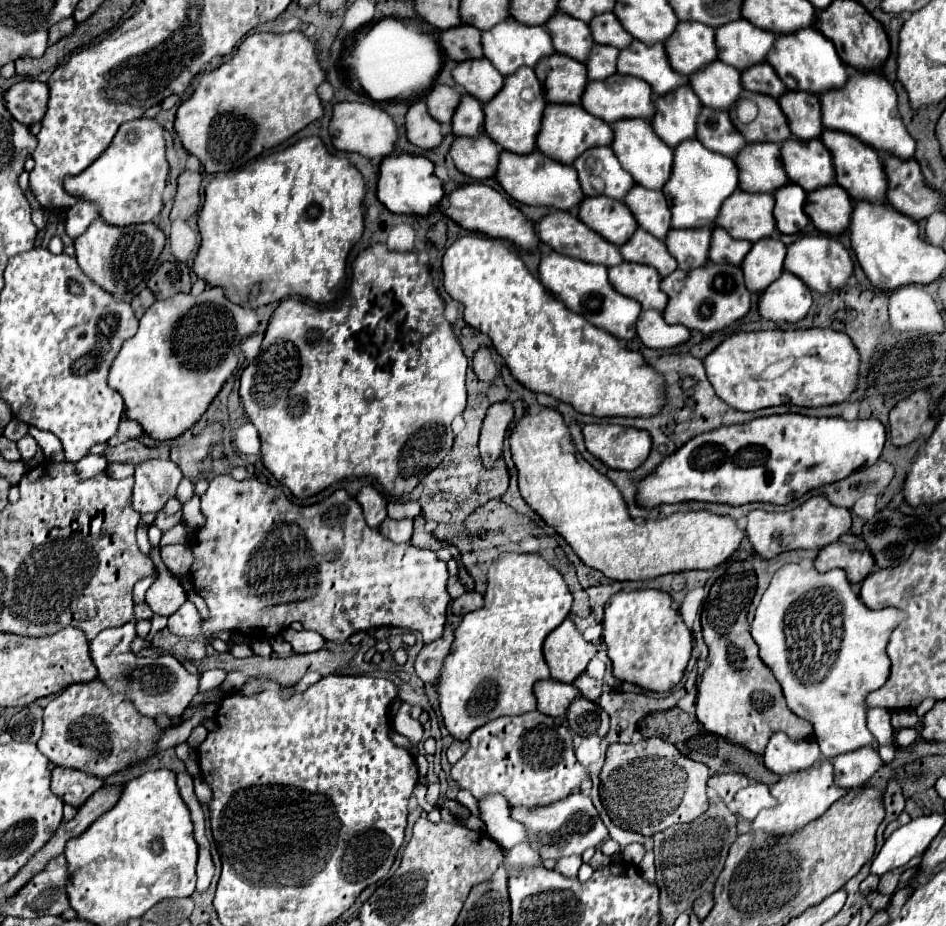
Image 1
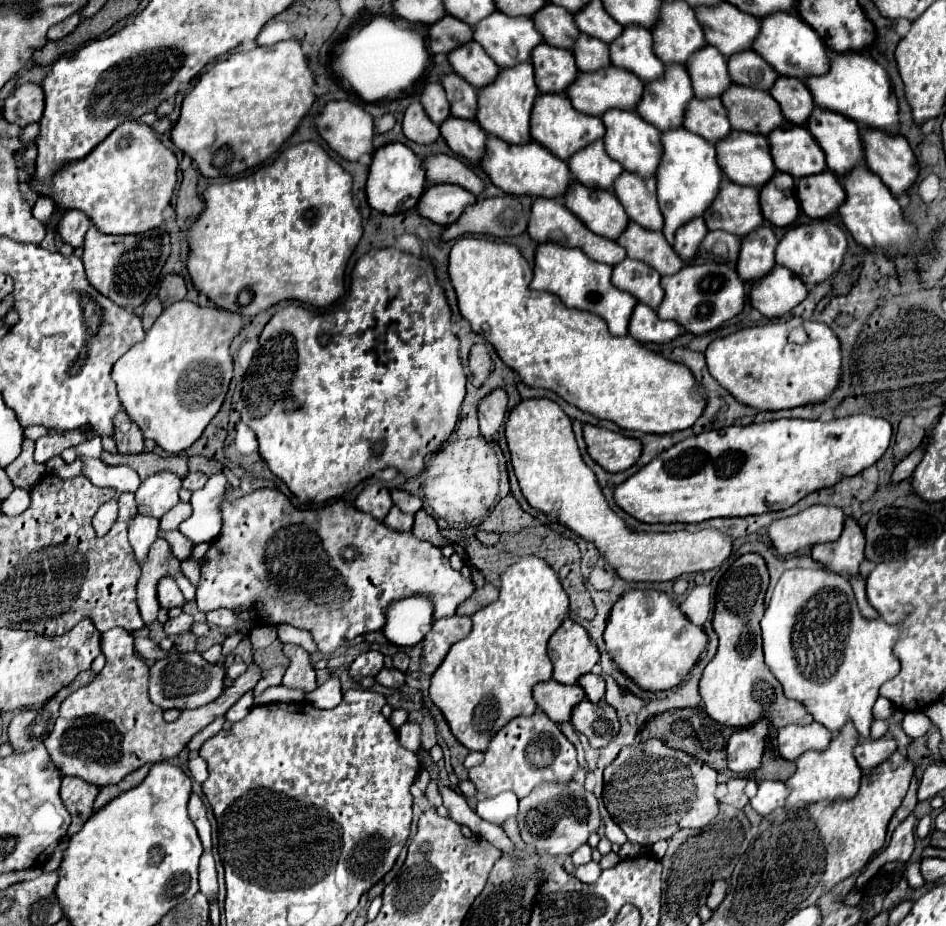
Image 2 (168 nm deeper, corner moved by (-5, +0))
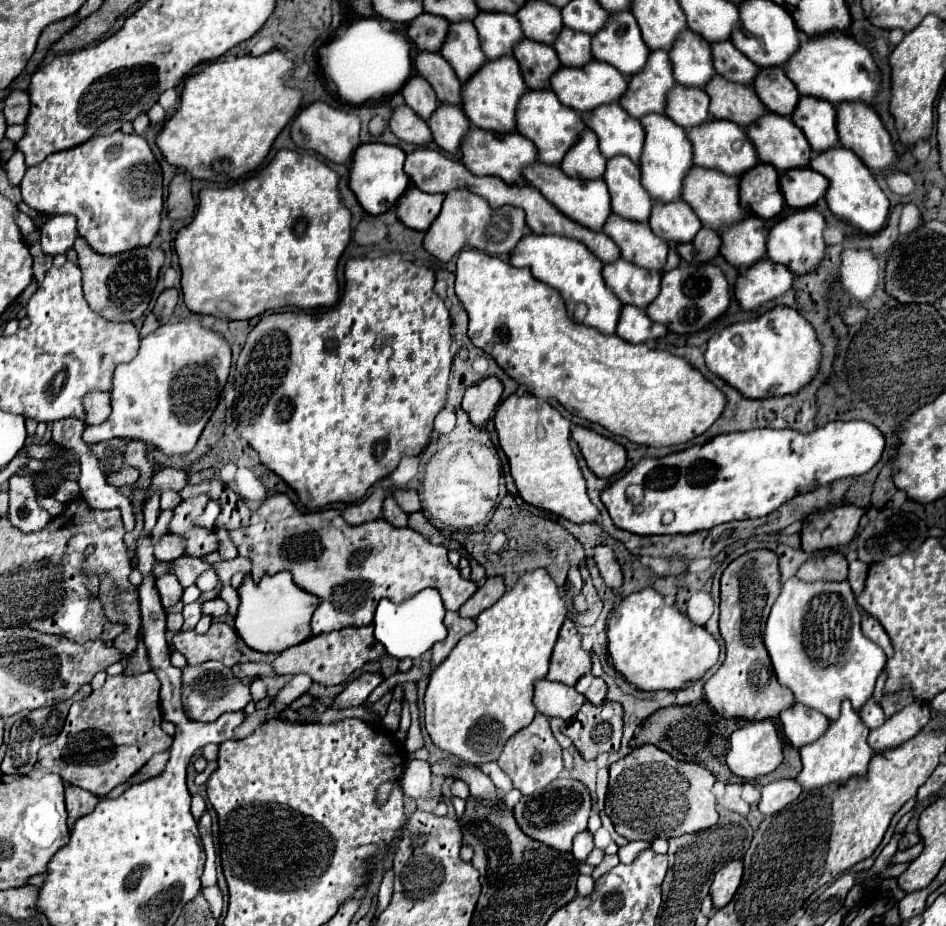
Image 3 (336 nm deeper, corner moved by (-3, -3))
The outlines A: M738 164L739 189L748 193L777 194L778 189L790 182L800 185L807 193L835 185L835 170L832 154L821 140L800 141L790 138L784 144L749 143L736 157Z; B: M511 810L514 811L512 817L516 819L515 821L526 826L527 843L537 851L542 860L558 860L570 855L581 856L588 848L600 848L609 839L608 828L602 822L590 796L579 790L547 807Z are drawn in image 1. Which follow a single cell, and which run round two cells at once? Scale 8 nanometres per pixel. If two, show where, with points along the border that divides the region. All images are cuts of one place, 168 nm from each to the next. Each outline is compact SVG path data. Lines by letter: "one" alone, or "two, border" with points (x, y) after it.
A: two, border (781, 146), (781, 160), (790, 181)
B: one

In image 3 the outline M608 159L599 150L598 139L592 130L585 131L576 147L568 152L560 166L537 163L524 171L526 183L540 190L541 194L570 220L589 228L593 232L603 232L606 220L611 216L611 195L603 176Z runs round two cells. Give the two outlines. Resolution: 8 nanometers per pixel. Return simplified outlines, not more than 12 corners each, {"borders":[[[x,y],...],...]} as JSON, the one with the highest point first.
{"borders":[[[588,129],[560,168],[573,179],[600,180],[607,161]],[[537,163],[526,183],[570,220],[603,232],[611,195],[603,179],[578,180]]]}

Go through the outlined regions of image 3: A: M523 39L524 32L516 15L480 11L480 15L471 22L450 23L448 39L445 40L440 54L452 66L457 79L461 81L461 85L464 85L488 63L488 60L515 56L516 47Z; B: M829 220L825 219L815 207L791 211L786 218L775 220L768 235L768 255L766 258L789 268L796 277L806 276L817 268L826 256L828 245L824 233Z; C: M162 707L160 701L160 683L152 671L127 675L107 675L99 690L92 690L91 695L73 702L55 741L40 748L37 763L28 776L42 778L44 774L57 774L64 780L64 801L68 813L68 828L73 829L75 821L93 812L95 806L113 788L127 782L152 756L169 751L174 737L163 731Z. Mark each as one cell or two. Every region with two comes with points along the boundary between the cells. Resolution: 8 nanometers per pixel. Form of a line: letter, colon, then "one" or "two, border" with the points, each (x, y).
A: two, border (471, 21), (476, 30), (480, 48), (488, 59)
B: one
C: two, border (65, 784), (70, 783), (88, 789), (99, 798)

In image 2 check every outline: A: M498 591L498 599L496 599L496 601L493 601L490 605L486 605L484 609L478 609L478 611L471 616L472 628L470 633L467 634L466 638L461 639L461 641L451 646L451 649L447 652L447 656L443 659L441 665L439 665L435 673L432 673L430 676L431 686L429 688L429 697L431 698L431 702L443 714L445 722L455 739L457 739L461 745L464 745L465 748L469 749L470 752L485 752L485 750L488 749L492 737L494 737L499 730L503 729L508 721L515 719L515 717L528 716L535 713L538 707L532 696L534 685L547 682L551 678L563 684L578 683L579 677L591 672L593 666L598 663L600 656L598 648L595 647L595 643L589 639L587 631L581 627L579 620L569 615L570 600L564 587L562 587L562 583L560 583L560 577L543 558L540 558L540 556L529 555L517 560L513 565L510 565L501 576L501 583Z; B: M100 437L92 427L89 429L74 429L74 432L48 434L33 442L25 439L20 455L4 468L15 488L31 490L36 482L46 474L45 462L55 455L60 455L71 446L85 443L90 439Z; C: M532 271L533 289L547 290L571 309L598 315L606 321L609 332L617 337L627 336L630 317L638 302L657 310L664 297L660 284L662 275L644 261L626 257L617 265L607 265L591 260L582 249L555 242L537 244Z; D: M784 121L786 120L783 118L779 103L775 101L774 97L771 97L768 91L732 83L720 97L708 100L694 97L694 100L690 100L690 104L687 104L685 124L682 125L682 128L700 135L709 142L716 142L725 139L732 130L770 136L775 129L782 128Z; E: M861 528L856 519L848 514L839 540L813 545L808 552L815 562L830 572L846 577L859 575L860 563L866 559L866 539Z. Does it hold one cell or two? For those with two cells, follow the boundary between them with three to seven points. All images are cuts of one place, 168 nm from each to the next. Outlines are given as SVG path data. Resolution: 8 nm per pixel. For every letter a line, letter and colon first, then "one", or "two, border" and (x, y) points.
A: two, border (569, 615), (560, 623), (547, 641), (547, 655), (552, 664), (552, 677)
B: two, border (34, 442), (33, 458), (43, 464)
C: two, border (612, 266), (609, 276), (612, 284), (630, 293), (638, 301)
D: two, border (720, 97), (726, 114), (731, 130)
E: one

